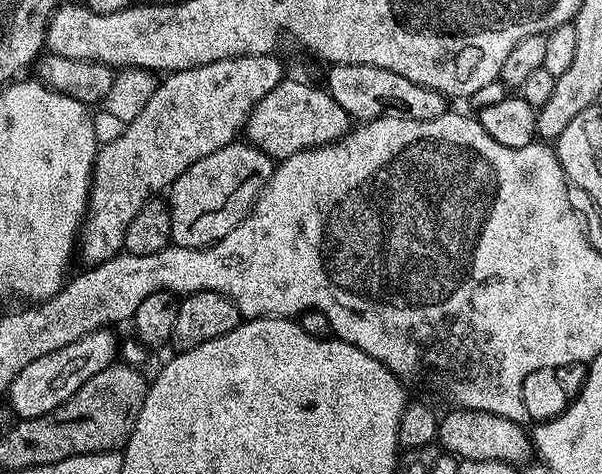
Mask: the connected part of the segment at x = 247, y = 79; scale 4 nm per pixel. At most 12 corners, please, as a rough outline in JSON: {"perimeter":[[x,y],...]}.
{"perimeter":[[272,54],[165,75],[92,167],[85,265],[194,162],[241,135]]}

